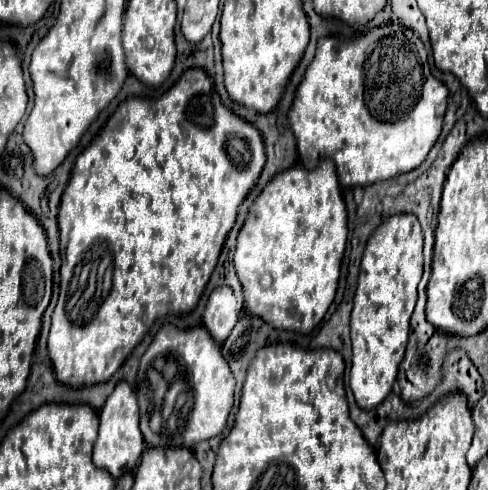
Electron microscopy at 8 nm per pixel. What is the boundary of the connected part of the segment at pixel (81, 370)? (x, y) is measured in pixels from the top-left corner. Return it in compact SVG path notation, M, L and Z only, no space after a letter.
M202 68L186 70L174 88L152 104L142 106L138 98L128 98L118 106L98 138L78 156L58 210L62 280L48 336L58 382L70 388L106 382L158 316L190 314L196 308L238 208L264 164L260 132L220 102Z

